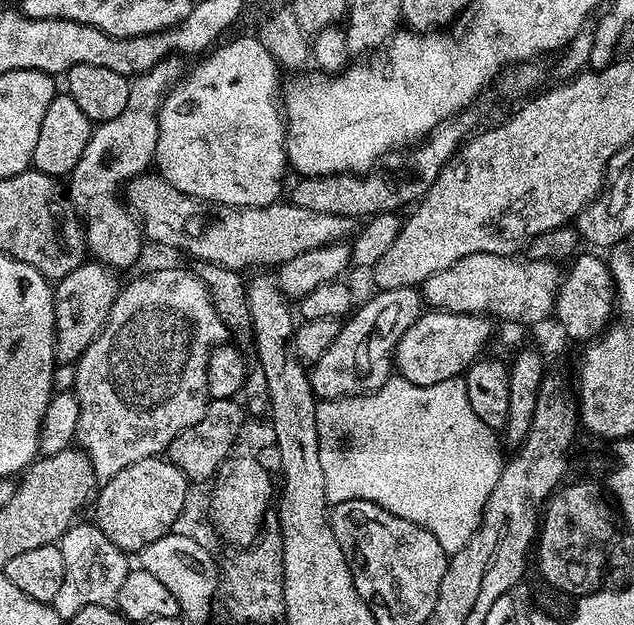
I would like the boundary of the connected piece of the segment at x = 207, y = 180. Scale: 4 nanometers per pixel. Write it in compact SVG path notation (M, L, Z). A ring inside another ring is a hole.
M258 35L239 36L225 43L208 51L200 59L204 60L167 93L159 108L154 163L158 175L177 186L177 190L196 196L198 200L229 208L264 208L276 203L282 192L284 195L283 175L289 172L287 125L281 115L281 68L269 50L265 50Z

